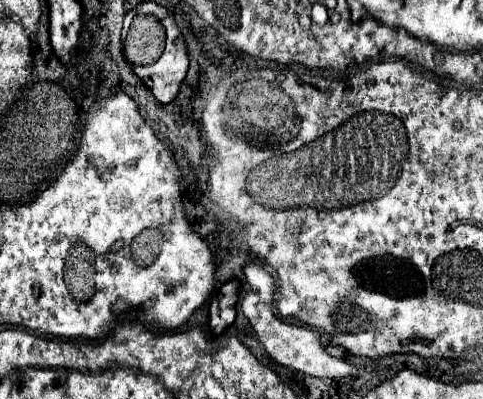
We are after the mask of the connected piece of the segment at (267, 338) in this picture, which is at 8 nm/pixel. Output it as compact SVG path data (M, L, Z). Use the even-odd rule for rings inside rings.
M247 265L245 267L245 277L249 283L247 295L243 299L243 313L249 319L249 323L253 325L255 333L259 335L259 341L263 343L263 347L269 349L269 355L273 357L273 361L277 361L283 367L289 367L293 371L301 371L313 377L347 377L347 375L355 375L355 367L349 365L343 359L335 359L331 357L323 345L319 343L319 335L313 329L305 329L305 327L297 327L297 325L289 325L285 323L281 317L273 315L271 303L273 303L273 291L275 291L275 281L273 277L261 267L261 265Z

